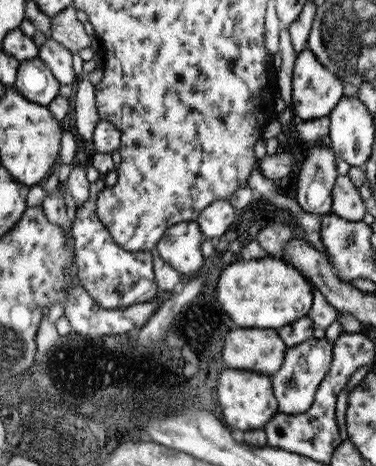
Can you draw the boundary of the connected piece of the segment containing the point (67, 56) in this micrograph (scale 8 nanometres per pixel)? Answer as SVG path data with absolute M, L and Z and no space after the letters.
M46 39L43 47L38 49L38 59L50 69L60 85L71 85L75 75L71 68L72 53L52 39Z

